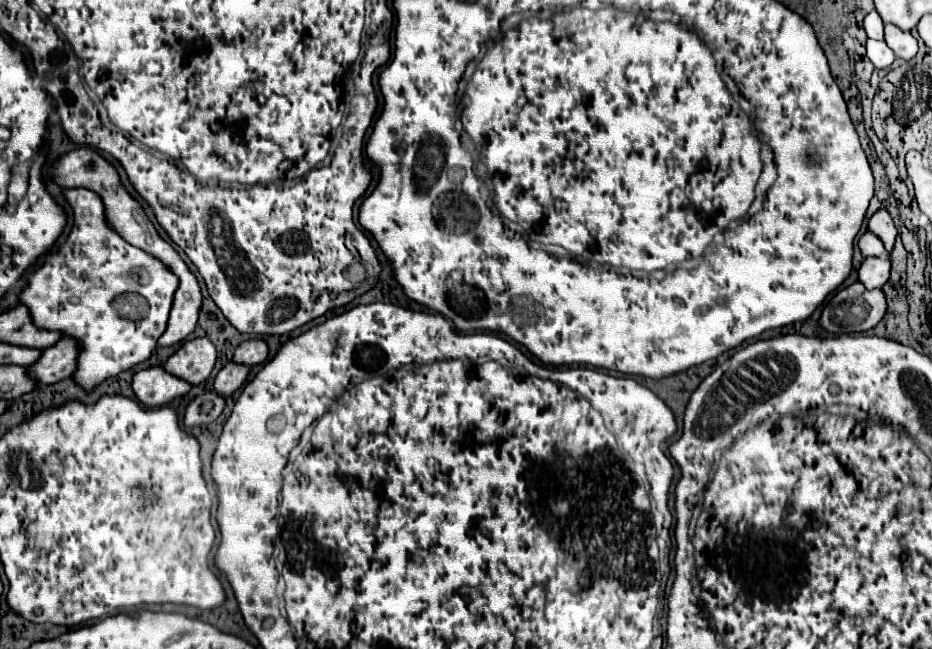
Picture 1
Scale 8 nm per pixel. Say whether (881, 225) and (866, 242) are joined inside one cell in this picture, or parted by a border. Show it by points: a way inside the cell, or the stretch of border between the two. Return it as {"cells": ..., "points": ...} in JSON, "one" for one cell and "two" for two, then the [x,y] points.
{"cells":"two","points":[[868,229],[871,230],[871,233],[876,234],[880,241],[883,241],[889,254]]}

